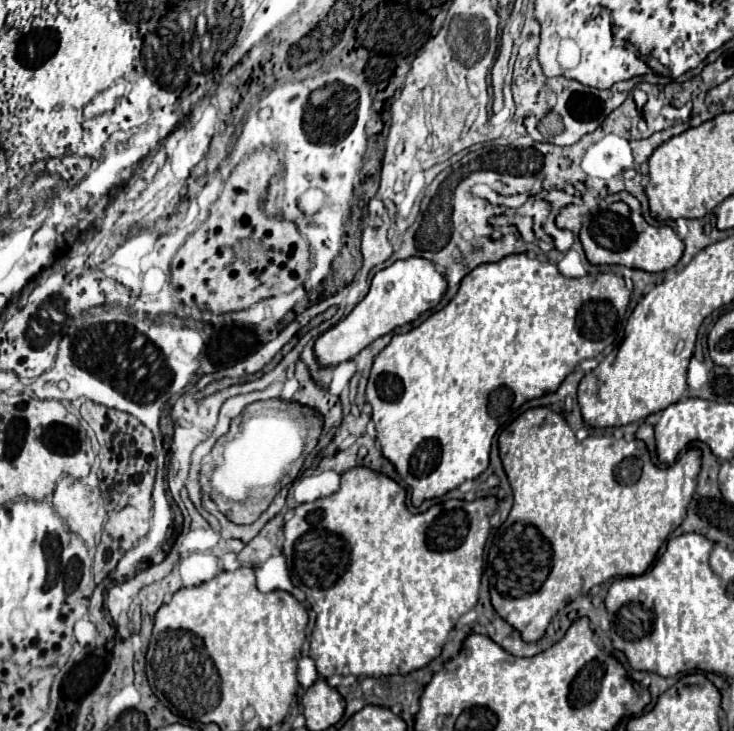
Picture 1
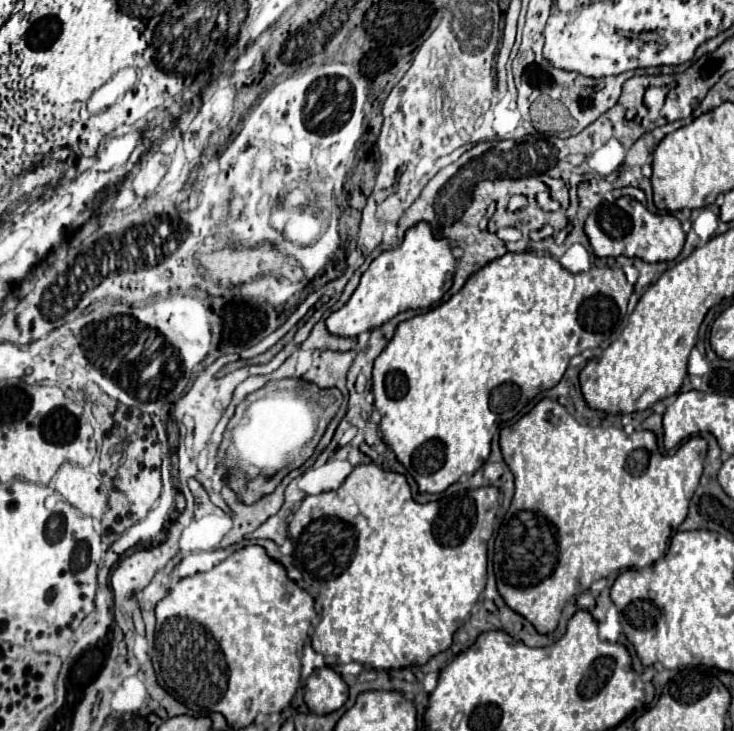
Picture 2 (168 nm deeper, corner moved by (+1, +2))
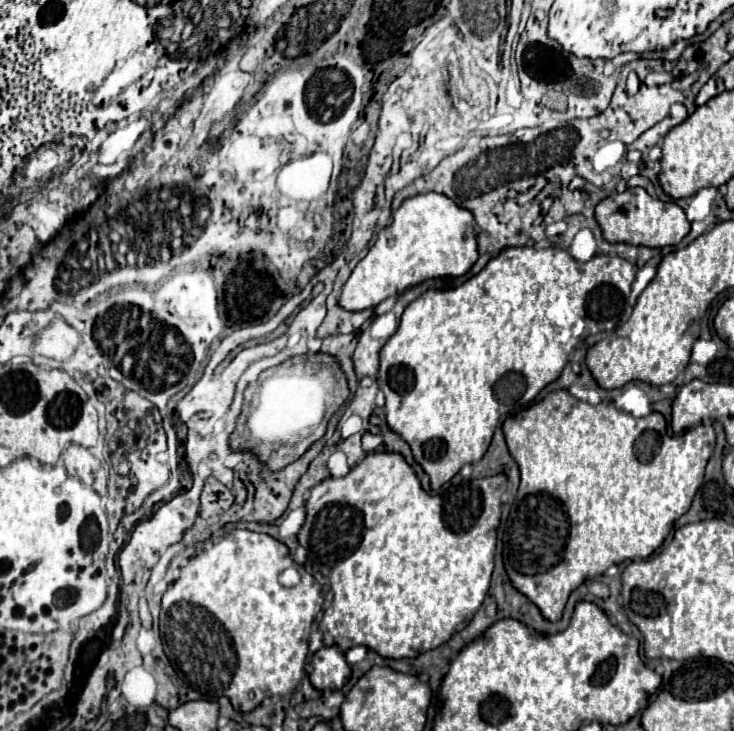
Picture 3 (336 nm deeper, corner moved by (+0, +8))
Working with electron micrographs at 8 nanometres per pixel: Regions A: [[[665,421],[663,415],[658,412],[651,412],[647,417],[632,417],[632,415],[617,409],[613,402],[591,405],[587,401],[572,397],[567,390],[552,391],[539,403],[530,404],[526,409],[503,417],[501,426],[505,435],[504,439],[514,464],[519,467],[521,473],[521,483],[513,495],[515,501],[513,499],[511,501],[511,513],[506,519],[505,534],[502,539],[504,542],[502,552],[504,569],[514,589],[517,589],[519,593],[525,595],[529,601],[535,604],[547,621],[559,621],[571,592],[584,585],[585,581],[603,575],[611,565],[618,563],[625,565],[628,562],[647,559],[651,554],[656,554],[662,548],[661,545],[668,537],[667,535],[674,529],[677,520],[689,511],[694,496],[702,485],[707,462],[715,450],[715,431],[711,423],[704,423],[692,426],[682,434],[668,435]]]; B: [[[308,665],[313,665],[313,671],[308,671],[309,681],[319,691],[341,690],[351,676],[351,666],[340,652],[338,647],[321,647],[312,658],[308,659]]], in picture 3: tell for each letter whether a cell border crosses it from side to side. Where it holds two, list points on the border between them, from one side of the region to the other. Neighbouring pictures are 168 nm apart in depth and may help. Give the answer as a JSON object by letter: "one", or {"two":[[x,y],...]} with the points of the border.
{"A":"one","B":"one"}

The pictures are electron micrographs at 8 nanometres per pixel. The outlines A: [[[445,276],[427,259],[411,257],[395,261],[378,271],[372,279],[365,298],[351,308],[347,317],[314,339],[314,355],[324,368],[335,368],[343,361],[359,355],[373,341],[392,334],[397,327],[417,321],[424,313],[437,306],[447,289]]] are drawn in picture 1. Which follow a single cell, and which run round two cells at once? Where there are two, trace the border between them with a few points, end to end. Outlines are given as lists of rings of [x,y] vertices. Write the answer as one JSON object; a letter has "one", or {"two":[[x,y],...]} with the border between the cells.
{"A":"one"}

